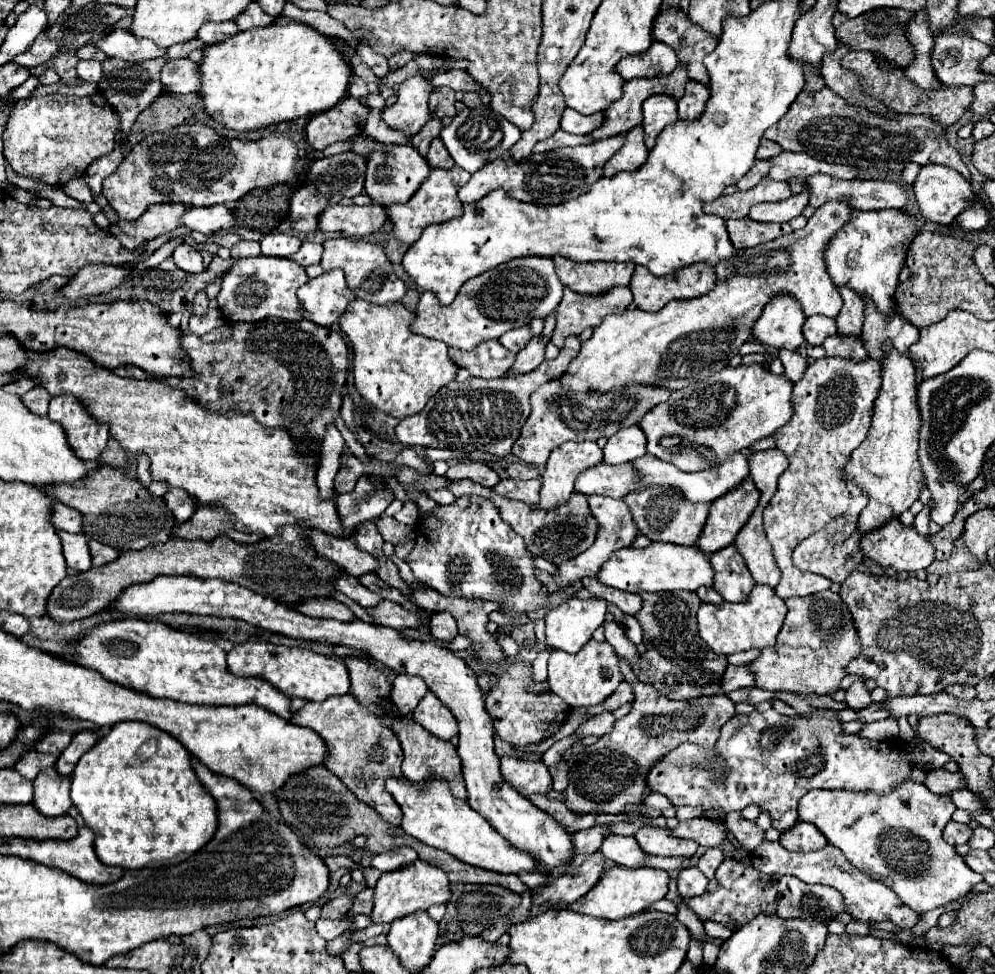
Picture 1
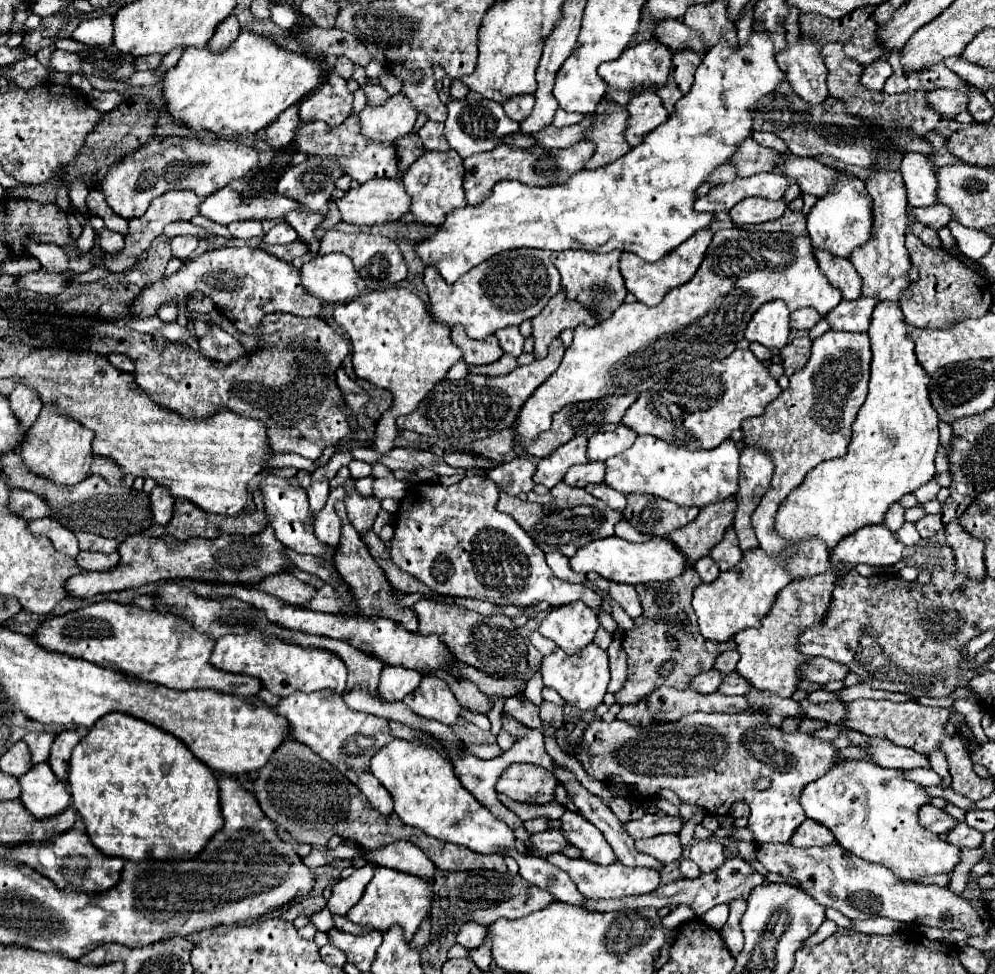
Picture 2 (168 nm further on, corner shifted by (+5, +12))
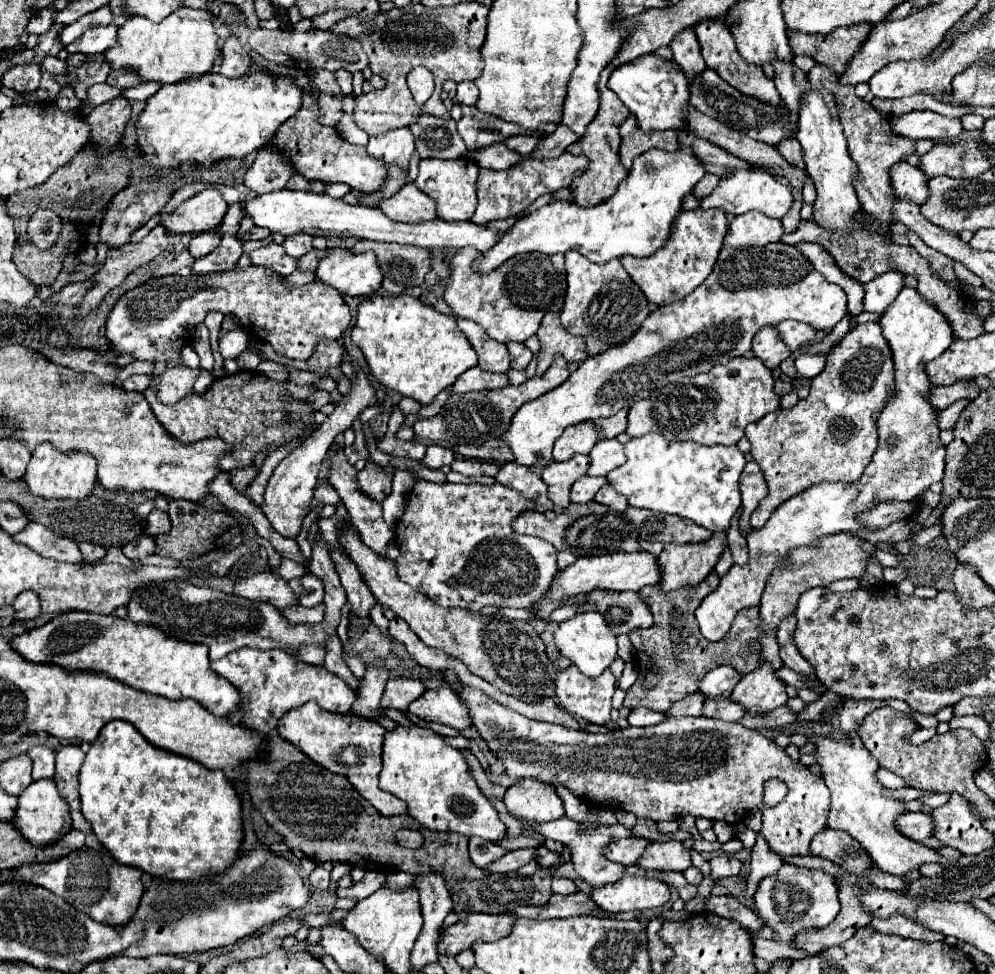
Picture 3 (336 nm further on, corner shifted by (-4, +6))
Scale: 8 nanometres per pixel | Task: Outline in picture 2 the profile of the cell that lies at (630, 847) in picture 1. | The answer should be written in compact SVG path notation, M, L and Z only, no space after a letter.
M566 811L560 817L560 831L564 833L566 841L580 851L582 859L598 863L598 865L616 863L616 855L614 855L612 847L606 843L602 831L596 829L582 815Z

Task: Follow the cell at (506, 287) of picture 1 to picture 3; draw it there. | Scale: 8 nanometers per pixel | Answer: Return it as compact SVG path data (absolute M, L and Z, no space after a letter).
M473 249L457 251L451 259L445 301L455 317L479 323L491 335L491 339L499 343L523 343L537 333L545 313L559 311L563 307L563 297L567 291L563 255L515 255L511 261L505 261L487 275L475 275L471 271L471 259L477 259L477 251Z

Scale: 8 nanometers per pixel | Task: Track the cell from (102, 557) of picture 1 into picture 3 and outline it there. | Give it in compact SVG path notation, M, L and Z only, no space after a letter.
M87 541L79 543L79 549L81 549L81 553L83 553L83 557L85 557L85 561L87 561L87 563L93 563L93 561L97 561L97 559L105 557L105 553L107 553L107 549L105 549L105 547L95 545L95 543L87 543Z

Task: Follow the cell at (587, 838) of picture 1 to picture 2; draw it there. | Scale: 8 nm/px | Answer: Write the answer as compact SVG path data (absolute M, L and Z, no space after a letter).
M554 829L554 831L530 835L530 847L526 847L526 851L532 857L548 857L550 853L562 851L564 847L568 847L566 839L562 839L562 833L558 829Z

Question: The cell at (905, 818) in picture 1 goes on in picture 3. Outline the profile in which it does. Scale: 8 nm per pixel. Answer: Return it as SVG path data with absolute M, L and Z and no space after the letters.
M847 699L839 711L825 713L827 715L825 721L843 729L845 735L849 737L849 741L833 741L833 739L823 739L823 737L813 737L813 735L809 735L809 739L817 745L815 755L817 755L817 763L821 765L821 777L831 791L831 809L827 815L827 825L831 829L843 829L855 841L859 841L863 845L863 849L867 849L871 861L881 871L905 877L911 871L919 871L919 867L925 863L941 863L941 853L923 843L909 841L909 837L905 837L899 831L899 827L895 825L897 817L903 811L907 813L905 801L885 795L885 787L877 779L879 763L863 747L863 743L857 735L857 729L855 729L855 725L867 713L871 713L871 709L877 709L877 707L883 707L881 701Z

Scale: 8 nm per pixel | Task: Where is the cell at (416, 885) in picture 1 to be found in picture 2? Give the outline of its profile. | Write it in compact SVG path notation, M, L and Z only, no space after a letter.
M378 867L372 881L366 885L362 899L348 911L348 919L360 927L368 927L372 931L388 931L390 927L398 925L404 931L404 941L410 941L418 931L422 919L428 915L434 903L434 889L432 883L426 879L418 879L414 875L402 875L390 867Z

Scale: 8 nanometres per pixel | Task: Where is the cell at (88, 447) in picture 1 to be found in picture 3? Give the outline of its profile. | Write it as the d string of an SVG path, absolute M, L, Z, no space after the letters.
M41 443L35 447L23 479L33 495L41 495L49 499L81 499L91 495L93 491L93 485L97 481L97 461L83 451L63 453L55 449L55 445L51 443Z

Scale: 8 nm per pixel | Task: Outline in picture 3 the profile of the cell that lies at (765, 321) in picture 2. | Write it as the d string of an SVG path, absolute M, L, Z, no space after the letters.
M769 325L767 329L759 329L759 333L753 337L753 353L757 359L761 359L769 369L775 369L783 359L791 355L787 345L779 341L779 333L775 333L775 327Z

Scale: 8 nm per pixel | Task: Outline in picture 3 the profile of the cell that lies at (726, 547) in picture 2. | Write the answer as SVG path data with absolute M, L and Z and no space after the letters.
M737 513L733 517L731 527L727 529L727 541L729 541L729 551L733 555L735 565L745 565L749 561L749 557L747 557L747 541L745 541L745 537L739 531L739 515L741 513Z

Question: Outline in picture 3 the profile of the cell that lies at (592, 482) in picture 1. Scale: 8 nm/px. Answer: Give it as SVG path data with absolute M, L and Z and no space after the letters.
M589 475L581 477L571 487L571 501L573 503L589 503L589 501L593 501L597 489L603 487L605 483L607 483L605 477L589 477Z

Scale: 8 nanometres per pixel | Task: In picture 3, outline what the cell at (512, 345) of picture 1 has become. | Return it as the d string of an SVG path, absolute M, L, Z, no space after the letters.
M507 345L511 355L511 369L525 369L533 357L533 353L525 345Z

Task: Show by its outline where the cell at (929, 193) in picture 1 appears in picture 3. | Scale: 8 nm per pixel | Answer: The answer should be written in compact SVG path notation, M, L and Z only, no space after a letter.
M907 161L891 167L891 183L899 197L905 201L915 201L917 205L923 205L923 201L927 201L929 197L927 181L929 177L919 167L909 165Z

